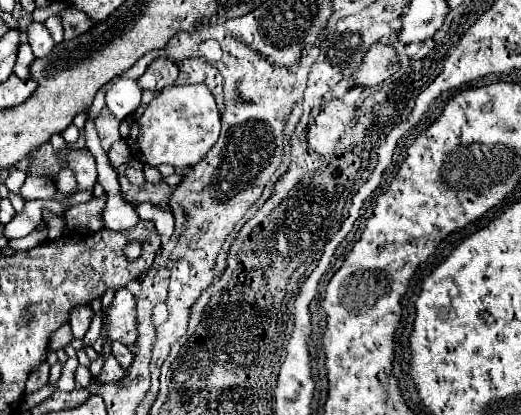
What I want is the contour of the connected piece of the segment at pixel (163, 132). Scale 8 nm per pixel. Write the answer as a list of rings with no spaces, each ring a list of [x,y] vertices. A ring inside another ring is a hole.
[[[203,84],[165,88],[145,110],[141,118],[131,124],[127,138],[131,156],[149,166],[171,164],[177,170],[191,168],[205,158],[215,146],[221,130],[221,114],[215,98]]]

